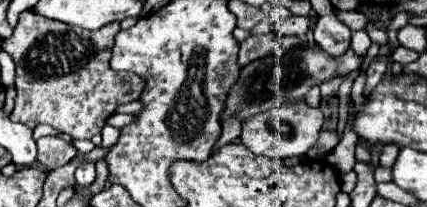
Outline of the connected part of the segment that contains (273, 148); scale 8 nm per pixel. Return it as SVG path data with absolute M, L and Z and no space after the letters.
M305 99L295 101L293 105L271 109L267 113L259 113L243 123L241 131L241 143L255 155L271 157L275 161L287 159L287 157L301 157L305 155L317 141L317 135L323 125L323 113L319 109L309 109L305 105Z

